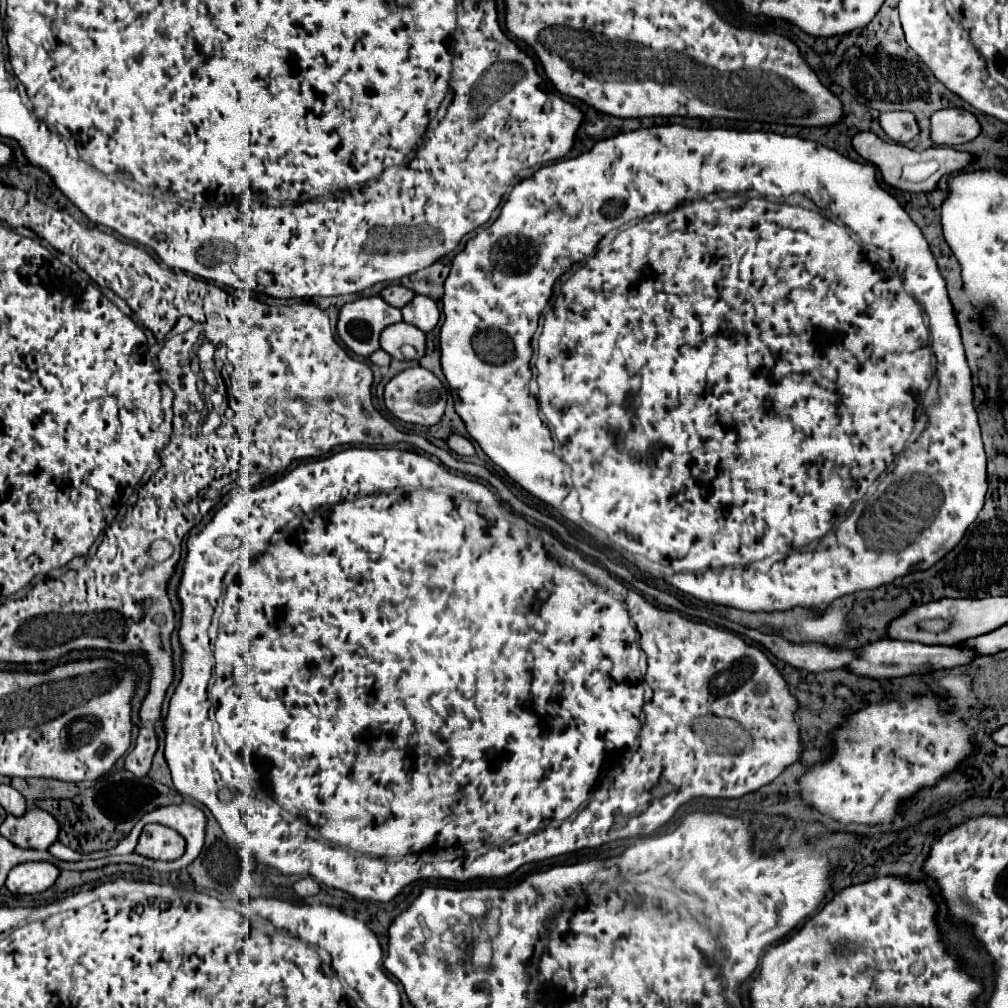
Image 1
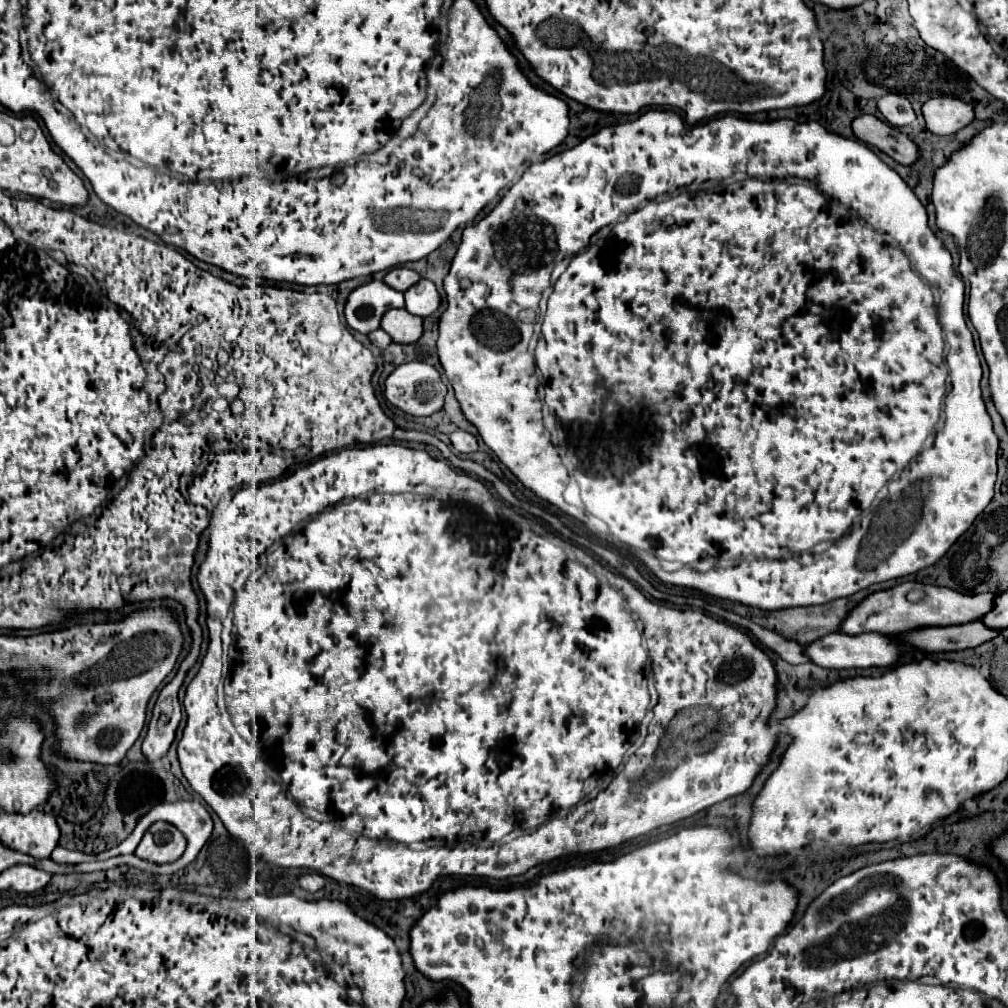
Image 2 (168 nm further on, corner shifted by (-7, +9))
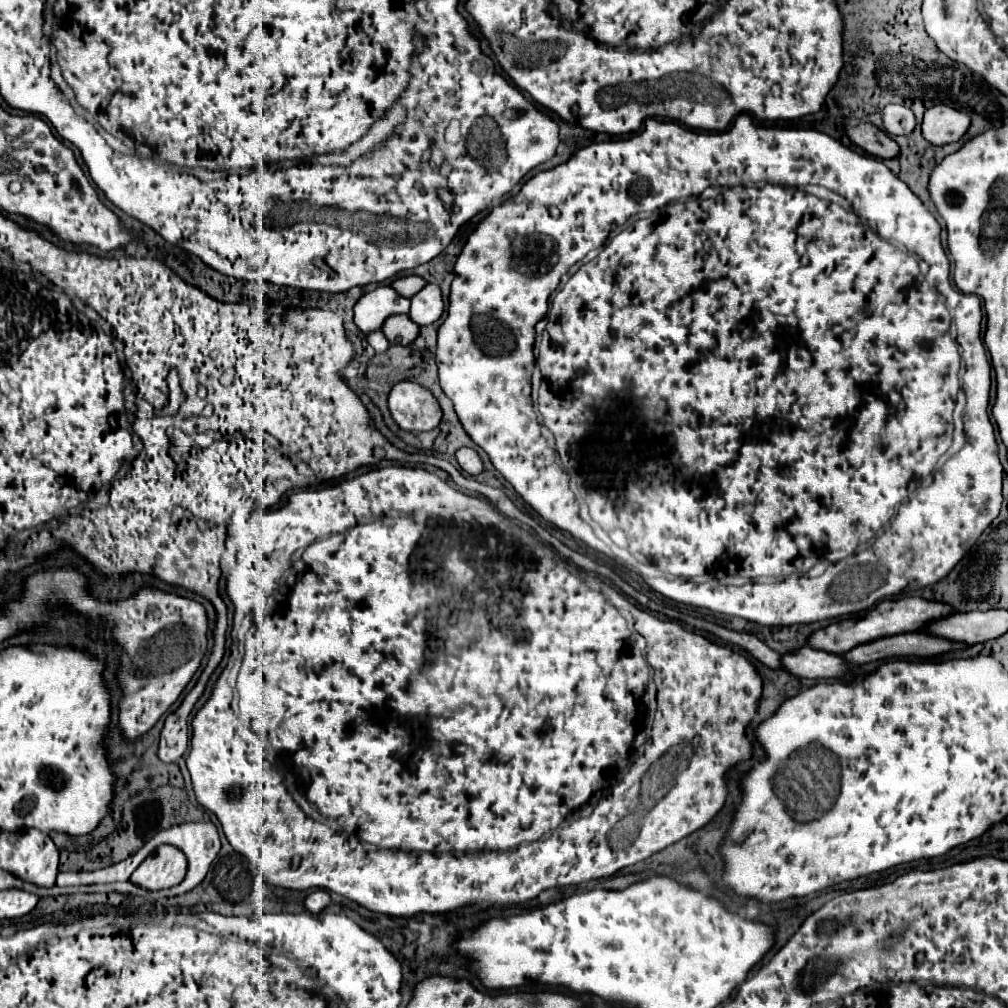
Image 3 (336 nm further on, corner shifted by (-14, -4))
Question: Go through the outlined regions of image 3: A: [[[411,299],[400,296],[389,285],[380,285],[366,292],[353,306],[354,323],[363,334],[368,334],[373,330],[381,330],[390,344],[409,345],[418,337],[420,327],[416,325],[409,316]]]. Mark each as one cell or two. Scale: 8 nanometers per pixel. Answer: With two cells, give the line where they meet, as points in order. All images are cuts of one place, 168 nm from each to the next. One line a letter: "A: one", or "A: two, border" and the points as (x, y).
A: two, border (408, 314), (396, 313), (390, 315), (381, 324), (381, 329)

